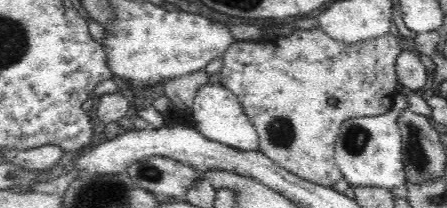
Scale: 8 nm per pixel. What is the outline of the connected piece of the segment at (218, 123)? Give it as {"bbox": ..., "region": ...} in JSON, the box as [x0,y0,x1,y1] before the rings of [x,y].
{"bbox":[190,82,260,151],"region":[[[207,82],[198,88],[199,91],[195,95],[190,113],[193,127],[211,141],[217,141],[241,151],[260,151],[258,134],[250,122],[249,116],[243,111],[237,95],[223,87],[221,83],[209,84]]]}

